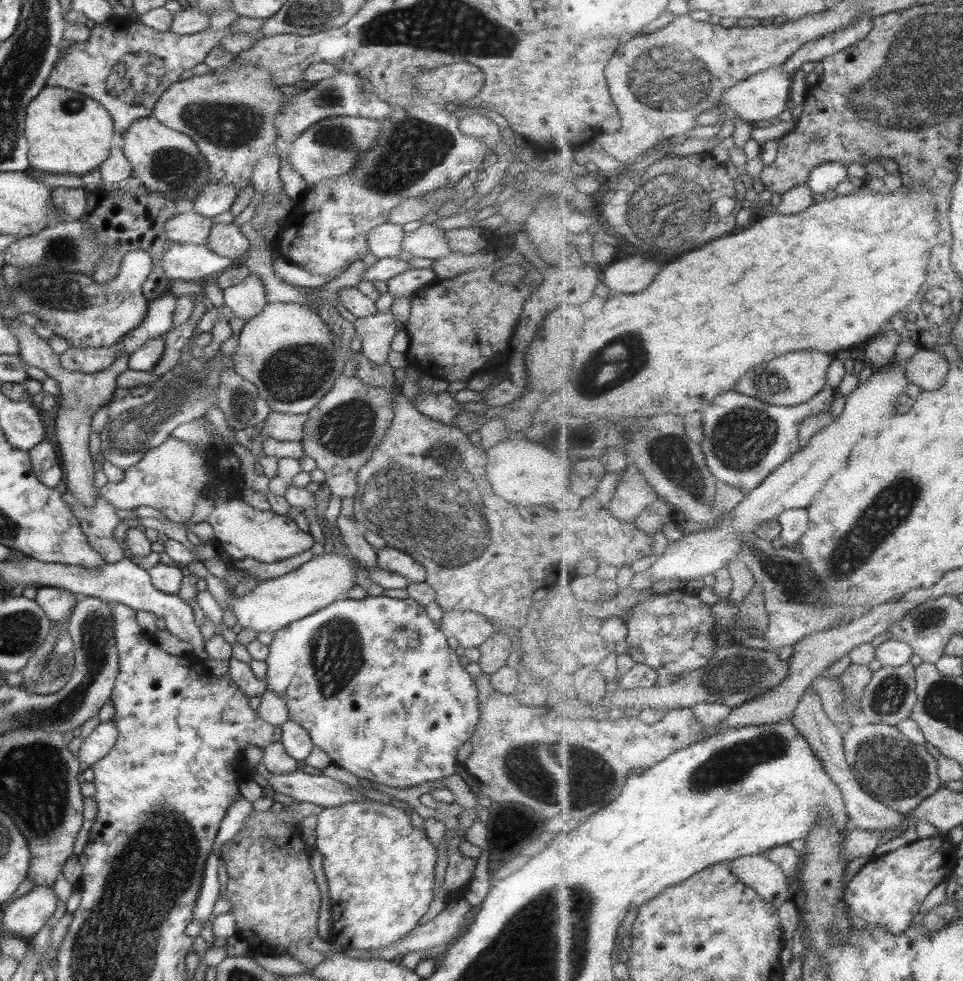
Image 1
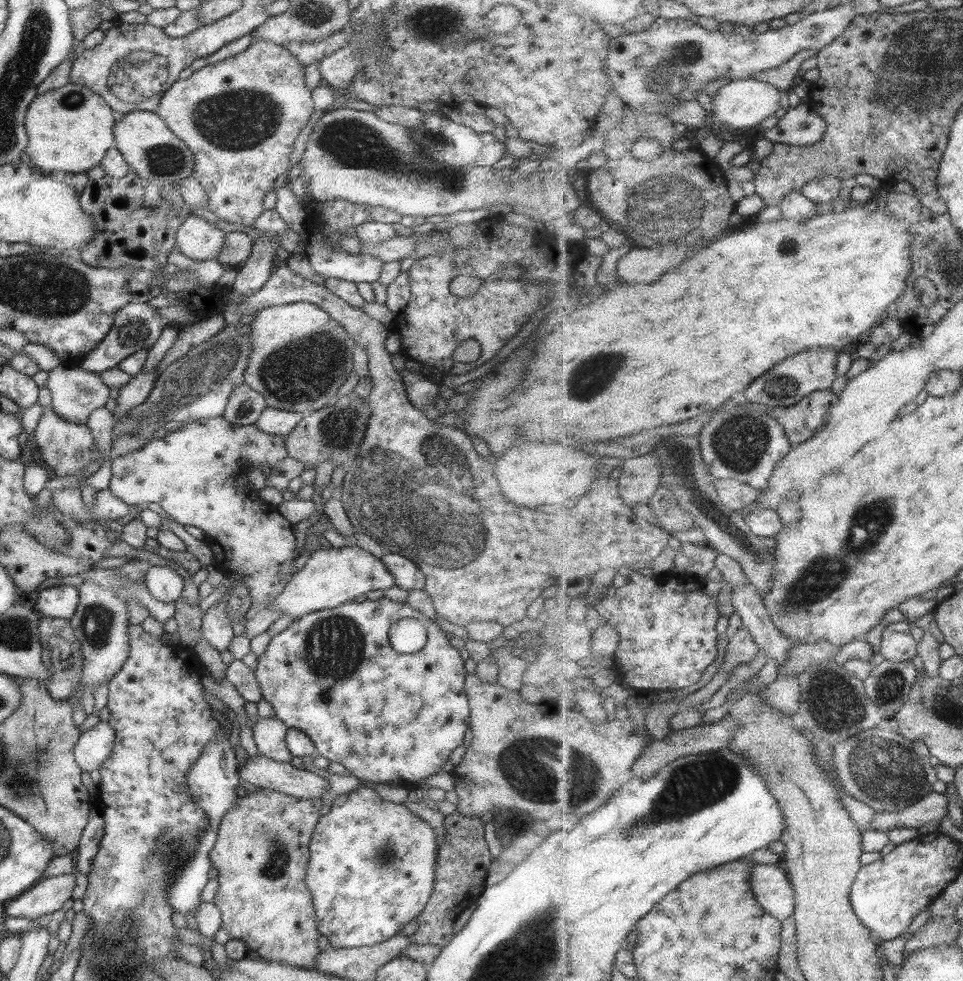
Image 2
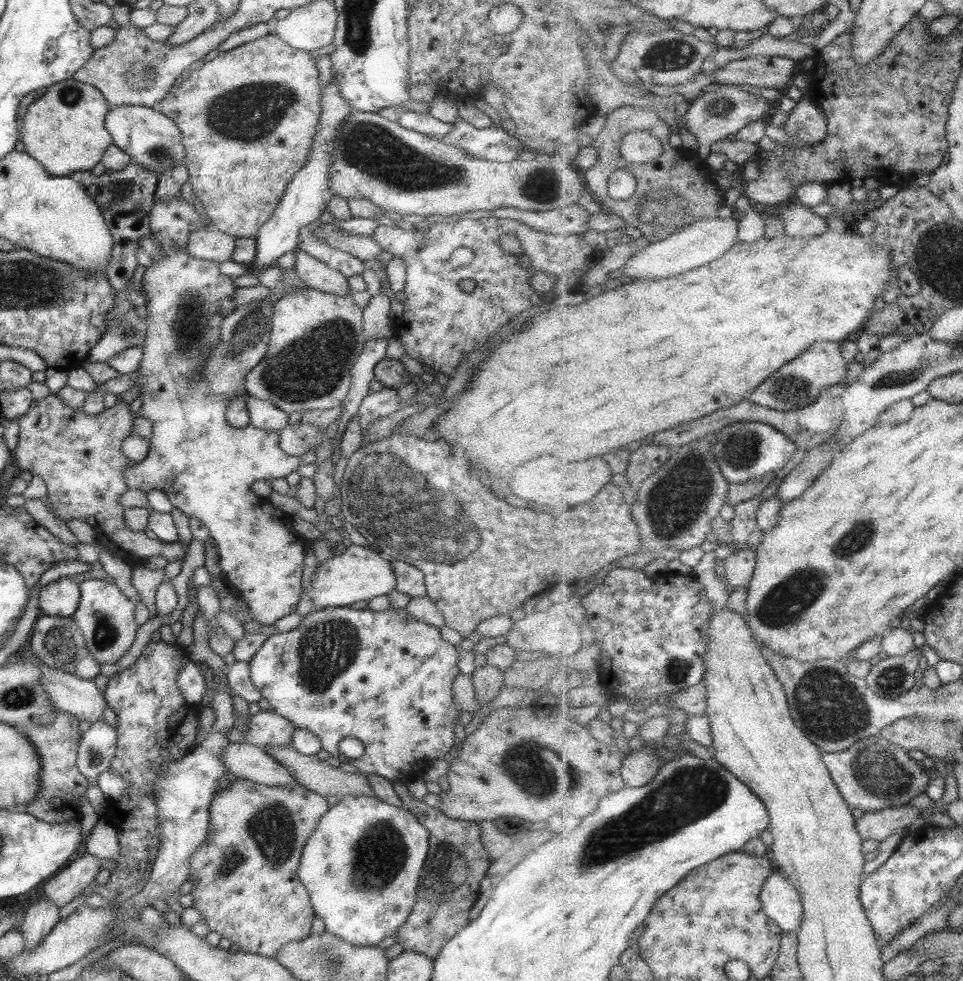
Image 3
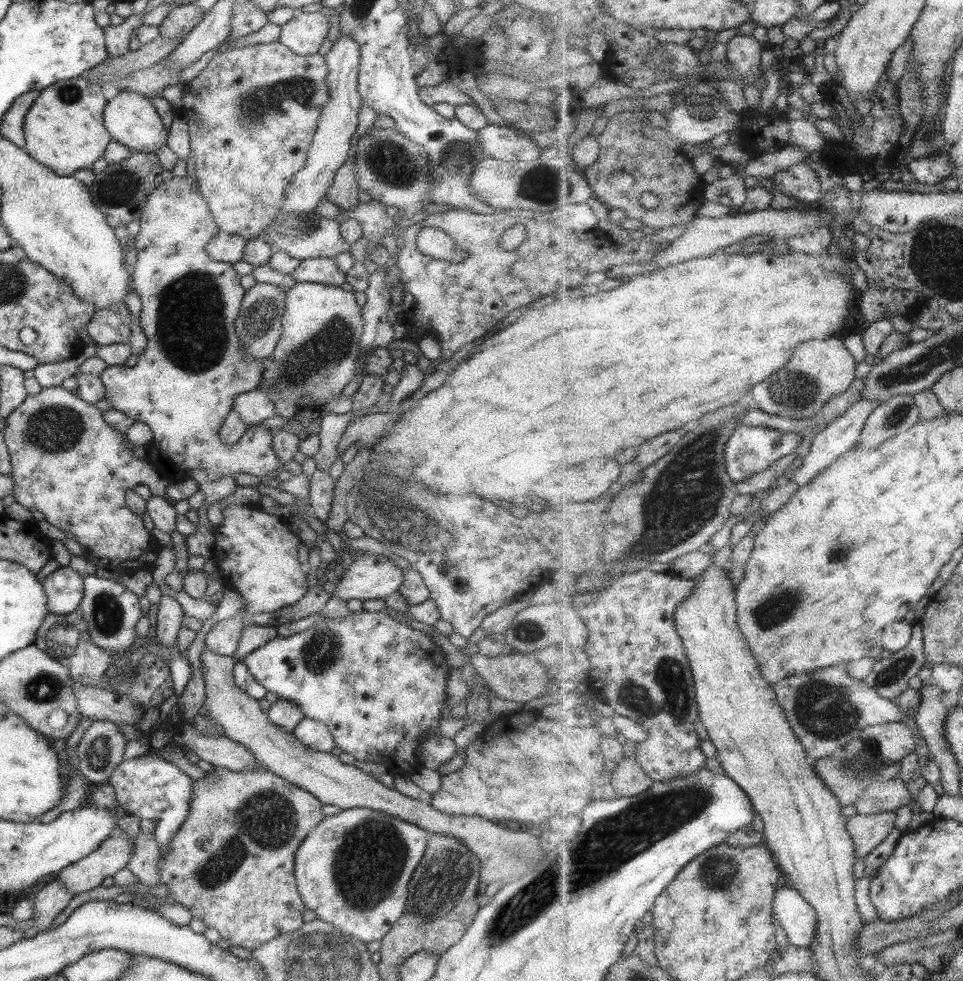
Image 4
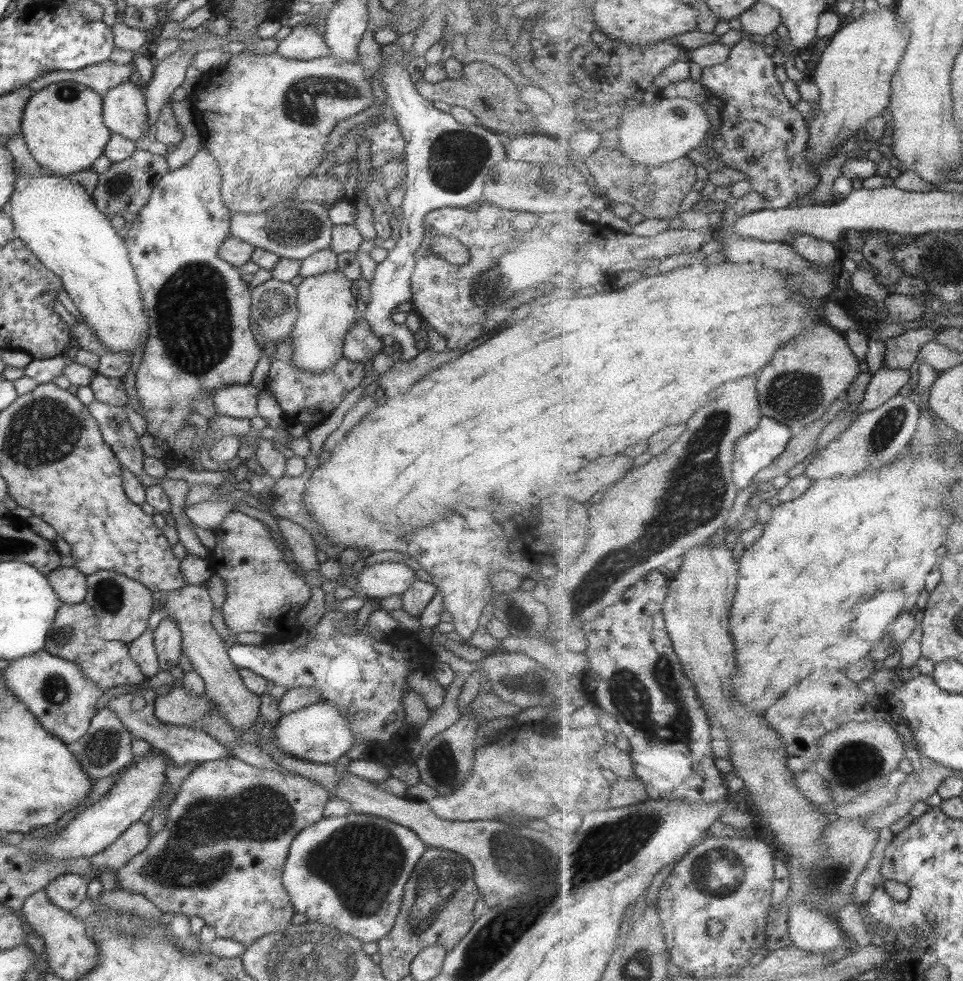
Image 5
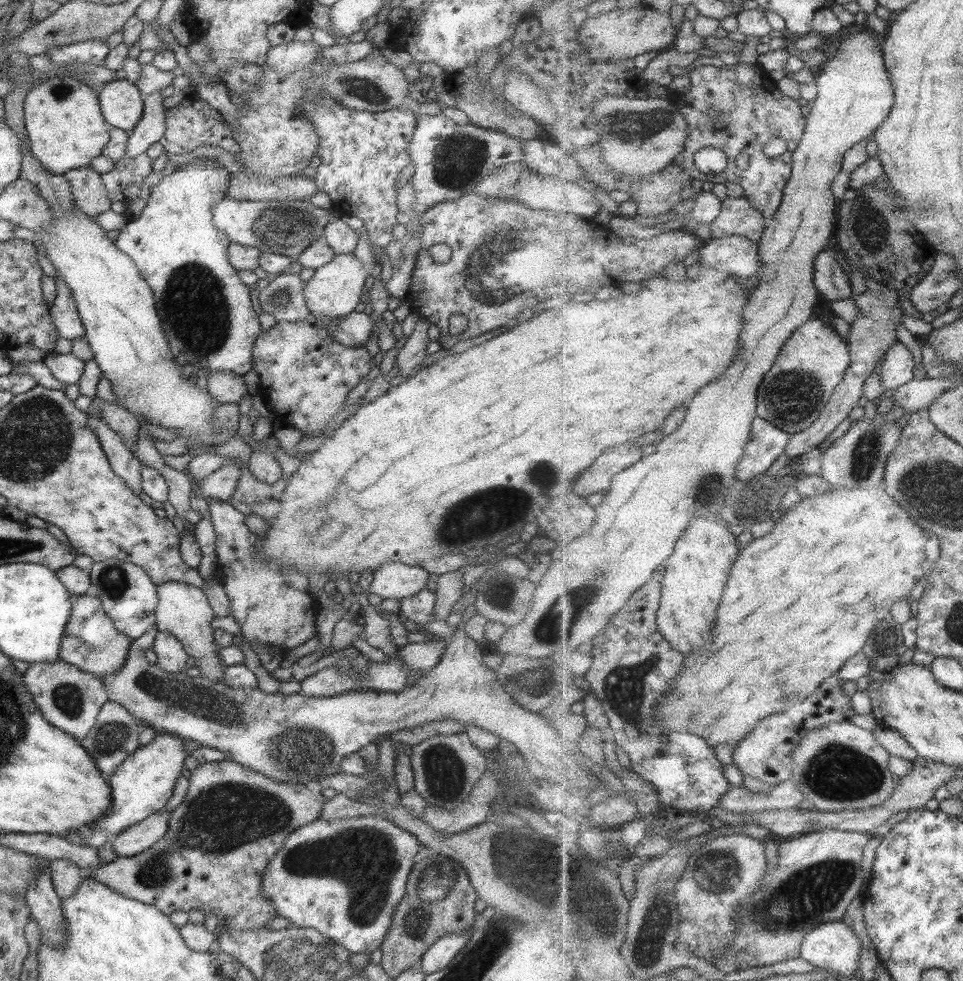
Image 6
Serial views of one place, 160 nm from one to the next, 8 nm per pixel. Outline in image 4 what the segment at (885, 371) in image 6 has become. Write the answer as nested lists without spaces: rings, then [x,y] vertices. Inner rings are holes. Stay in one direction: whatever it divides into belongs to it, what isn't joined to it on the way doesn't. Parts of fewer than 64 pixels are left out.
[[[861,399],[858,403],[852,404],[841,418],[831,422],[823,432],[820,432],[813,438],[808,454],[790,472],[789,480],[795,481],[801,487],[805,486],[828,466],[835,463],[841,455],[844,455],[847,451],[852,451],[858,444],[863,428],[868,423],[869,416],[879,405],[879,401],[870,401],[869,399]]]

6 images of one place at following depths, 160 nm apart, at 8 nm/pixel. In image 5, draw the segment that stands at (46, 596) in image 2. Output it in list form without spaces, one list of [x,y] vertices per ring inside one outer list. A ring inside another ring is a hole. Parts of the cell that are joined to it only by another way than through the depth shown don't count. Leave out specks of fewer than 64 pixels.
[[[59,566],[46,577],[62,603],[75,604],[84,600],[86,576],[77,569]]]

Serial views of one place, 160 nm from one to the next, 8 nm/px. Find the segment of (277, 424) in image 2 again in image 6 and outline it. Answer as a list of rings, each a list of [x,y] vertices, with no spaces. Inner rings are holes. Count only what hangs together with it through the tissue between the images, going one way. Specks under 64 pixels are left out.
[[[229,371],[209,372],[206,390],[219,404],[238,404],[247,391],[242,376]]]

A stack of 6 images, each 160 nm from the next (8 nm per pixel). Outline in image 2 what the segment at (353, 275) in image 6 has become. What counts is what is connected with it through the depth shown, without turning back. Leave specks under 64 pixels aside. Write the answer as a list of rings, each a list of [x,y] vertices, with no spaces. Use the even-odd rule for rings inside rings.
[[[299,302],[263,308],[256,312],[249,326],[251,353],[247,369],[243,373],[243,383],[258,392],[264,398],[267,407],[300,413],[319,410],[334,400],[345,378],[354,370],[352,358],[352,350],[356,349],[354,340],[315,304]]]

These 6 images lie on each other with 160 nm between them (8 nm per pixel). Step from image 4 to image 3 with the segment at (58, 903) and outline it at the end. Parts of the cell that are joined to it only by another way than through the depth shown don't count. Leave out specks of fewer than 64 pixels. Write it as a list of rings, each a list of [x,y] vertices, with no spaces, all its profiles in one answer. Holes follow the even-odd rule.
[[[39,900],[25,909],[23,922],[17,928],[23,935],[23,949],[32,949],[60,921],[59,909],[49,900]]]

